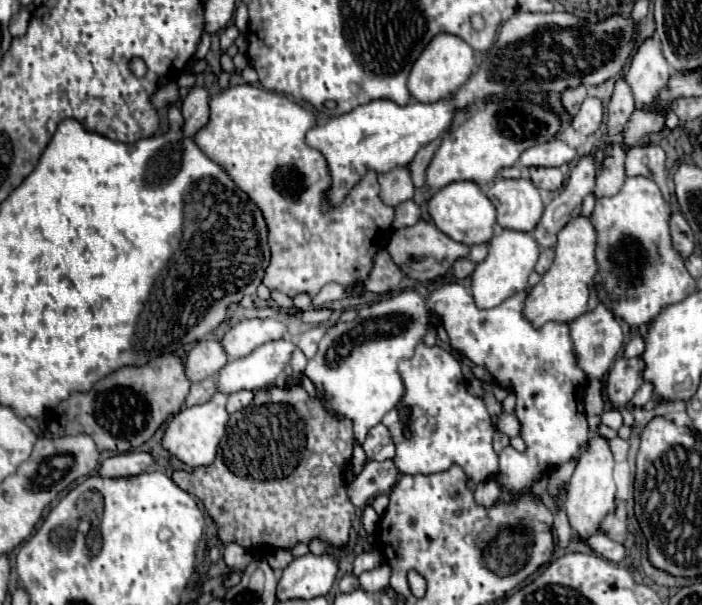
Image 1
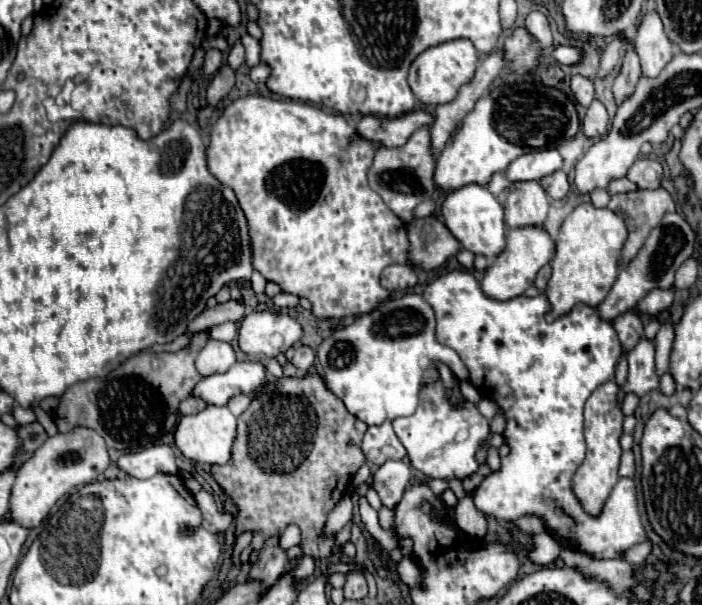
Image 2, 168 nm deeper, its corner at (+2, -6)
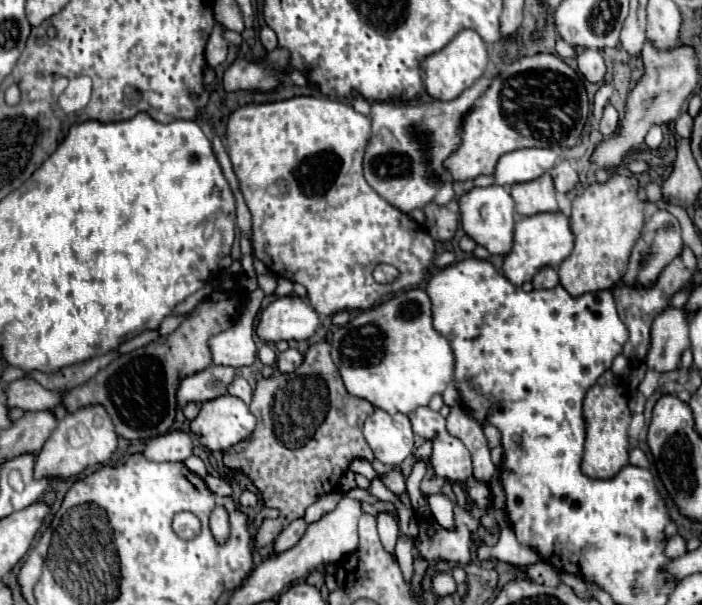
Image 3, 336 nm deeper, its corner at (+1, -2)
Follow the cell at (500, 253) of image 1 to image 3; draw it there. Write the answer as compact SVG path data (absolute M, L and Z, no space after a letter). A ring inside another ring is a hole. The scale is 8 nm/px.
M544 212L520 218L514 226L514 244L512 250L504 256L502 272L514 286L522 286L524 282L530 282L540 268L558 266L572 252L572 246L574 246L574 236L570 232L570 222L564 214Z

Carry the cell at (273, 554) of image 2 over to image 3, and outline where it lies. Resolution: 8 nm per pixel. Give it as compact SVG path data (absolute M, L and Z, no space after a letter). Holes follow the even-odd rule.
M294 520L288 528L284 528L276 536L276 540L274 540L274 554L280 554L280 552L292 548L294 544L298 544L298 540L304 536L304 532L306 532L304 520Z

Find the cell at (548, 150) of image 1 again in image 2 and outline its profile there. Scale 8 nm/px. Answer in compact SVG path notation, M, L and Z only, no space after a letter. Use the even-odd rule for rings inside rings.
M537 150L525 156L519 156L509 164L505 176L511 182L525 182L525 180L541 180L543 176L553 174L563 164L557 150Z

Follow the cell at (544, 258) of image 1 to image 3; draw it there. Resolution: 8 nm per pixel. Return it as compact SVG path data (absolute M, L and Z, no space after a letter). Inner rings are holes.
M546 266L546 268L538 270L538 274L534 276L532 284L534 284L534 288L536 288L536 290L540 290L540 288L554 288L554 286L558 286L558 272L556 272L556 268Z

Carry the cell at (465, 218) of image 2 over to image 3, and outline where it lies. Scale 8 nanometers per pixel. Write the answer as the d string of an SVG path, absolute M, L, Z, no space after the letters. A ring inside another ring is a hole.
M492 184L486 188L472 188L458 198L458 214L464 232L478 244L484 246L490 254L508 254L512 248L514 234L514 200L508 188L500 184Z

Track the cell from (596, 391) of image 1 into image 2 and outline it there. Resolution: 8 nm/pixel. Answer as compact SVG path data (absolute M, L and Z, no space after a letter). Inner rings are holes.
M605 382L601 384L585 402L585 442L587 442L587 456L583 464L577 468L573 476L573 490L583 504L583 508L589 514L599 514L609 492L617 484L619 476L619 458L621 458L621 446L619 438L623 434L623 412L617 402L617 384L615 382Z

